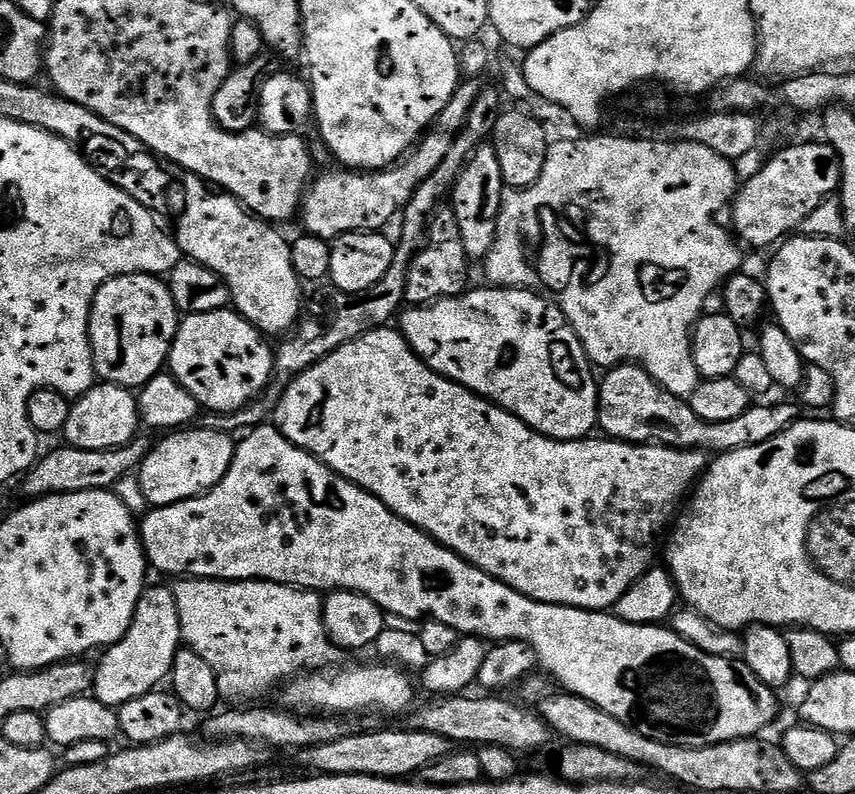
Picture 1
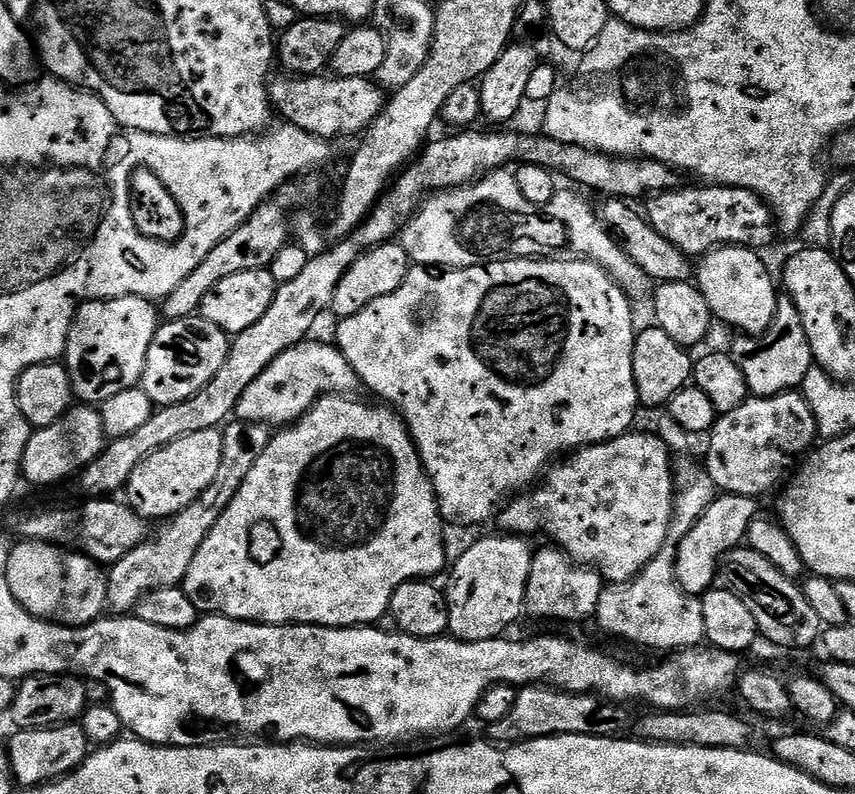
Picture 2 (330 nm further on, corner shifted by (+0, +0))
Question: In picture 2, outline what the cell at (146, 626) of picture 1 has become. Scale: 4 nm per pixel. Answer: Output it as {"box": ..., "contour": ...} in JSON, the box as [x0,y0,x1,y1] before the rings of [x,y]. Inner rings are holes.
{"box":[183,394,446,628],"contour":[[[325,394],[287,430],[280,430],[262,450],[262,458],[254,462],[254,470],[246,474],[246,482],[238,490],[234,502],[226,506],[208,537],[198,546],[194,562],[183,582],[185,594],[201,614],[246,620],[249,624],[317,624],[323,628],[355,628],[372,626],[392,607],[394,590],[406,580],[436,578],[444,568],[444,531],[446,525],[436,502],[436,492],[424,473],[416,443],[401,417],[391,407],[375,408],[364,400],[351,400],[348,394]]]}

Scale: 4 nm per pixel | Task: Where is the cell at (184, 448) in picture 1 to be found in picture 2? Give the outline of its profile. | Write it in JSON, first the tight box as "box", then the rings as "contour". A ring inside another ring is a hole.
{"box":[126,428,224,522],"contour":[[[220,428],[198,430],[198,434],[186,434],[186,438],[178,438],[176,442],[162,446],[162,450],[150,454],[150,458],[146,458],[138,466],[138,470],[134,470],[134,474],[130,474],[126,489],[128,507],[134,509],[139,516],[143,516],[148,522],[152,522],[152,520],[164,522],[176,516],[186,506],[193,504],[202,494],[202,490],[206,490],[206,486],[210,486],[210,482],[214,482],[214,478],[222,466],[223,446],[224,433]]]}

